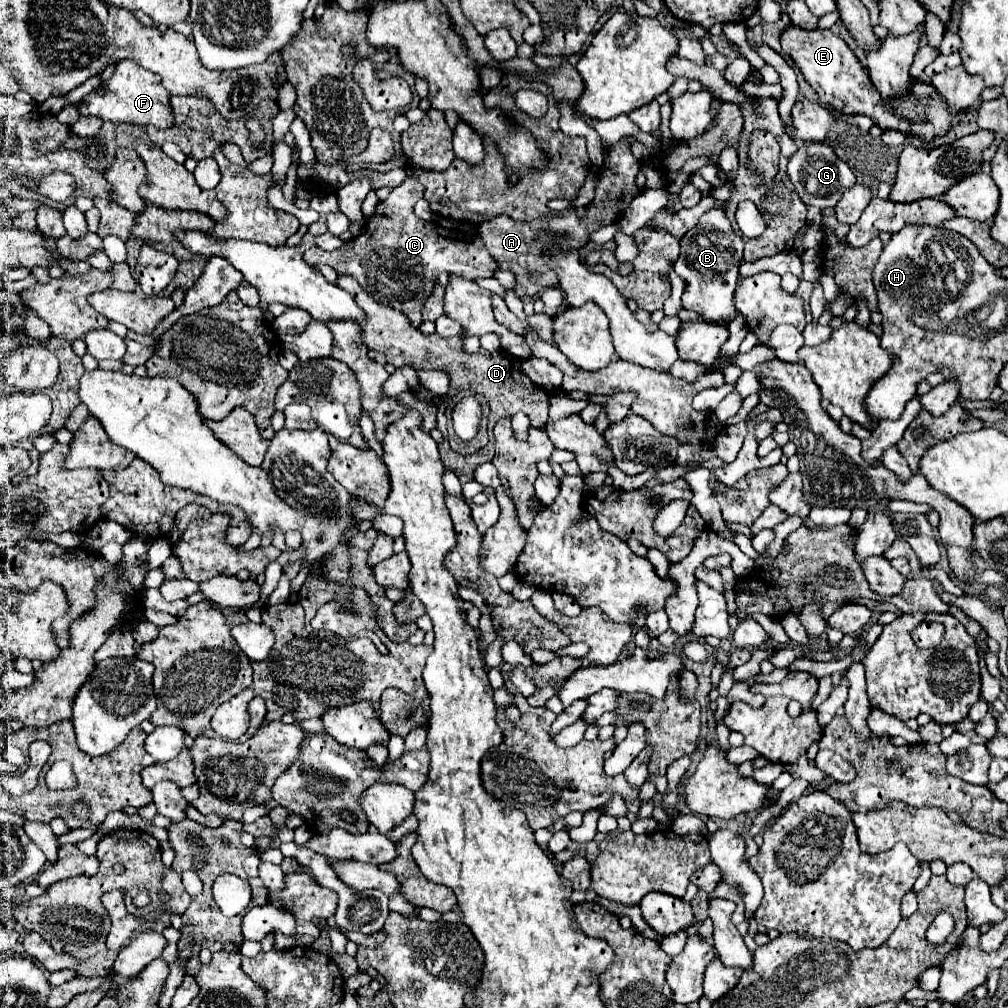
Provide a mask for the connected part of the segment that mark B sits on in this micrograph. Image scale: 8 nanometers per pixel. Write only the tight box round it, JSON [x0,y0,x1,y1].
[675,208,743,324]

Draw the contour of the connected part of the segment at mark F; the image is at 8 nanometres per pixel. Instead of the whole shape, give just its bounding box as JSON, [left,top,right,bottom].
[75,60,171,128]

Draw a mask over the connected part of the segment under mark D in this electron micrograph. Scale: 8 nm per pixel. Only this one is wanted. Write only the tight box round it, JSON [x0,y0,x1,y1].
[335,276,549,484]

